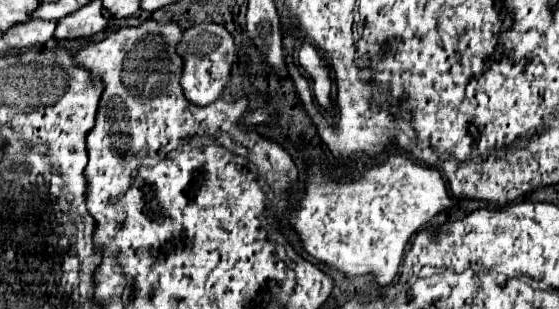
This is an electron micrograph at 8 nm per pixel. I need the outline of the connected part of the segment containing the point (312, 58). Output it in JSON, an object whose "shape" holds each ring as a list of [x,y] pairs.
{"shape":[[[304,42],[300,46],[298,64],[304,68],[306,76],[310,76],[313,80],[314,99],[317,100],[321,108],[334,115],[335,112],[330,99],[330,86],[332,86],[330,72],[326,68],[326,62],[322,60],[318,50],[310,42]]]}

